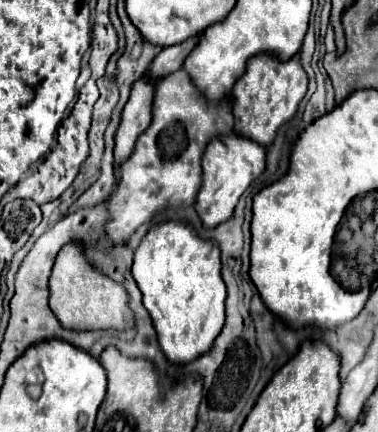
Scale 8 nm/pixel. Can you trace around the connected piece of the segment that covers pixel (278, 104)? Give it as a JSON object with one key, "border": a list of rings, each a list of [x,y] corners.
{"border":[[[260,53],[246,63],[244,75],[236,81],[232,89],[232,109],[234,109],[234,131],[268,147],[272,145],[276,131],[290,121],[296,111],[298,103],[308,91],[308,75],[300,63],[300,53],[290,57],[288,61],[280,61],[270,53]]]}

